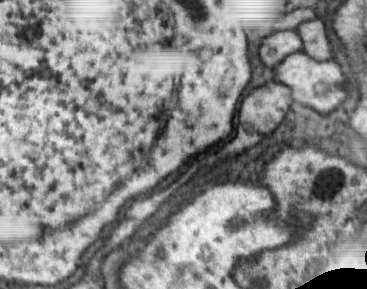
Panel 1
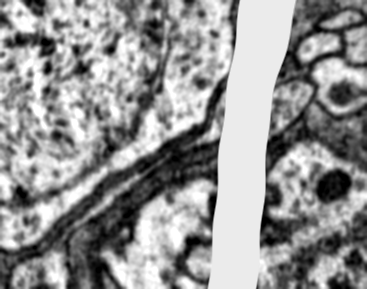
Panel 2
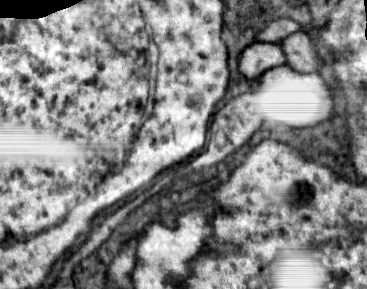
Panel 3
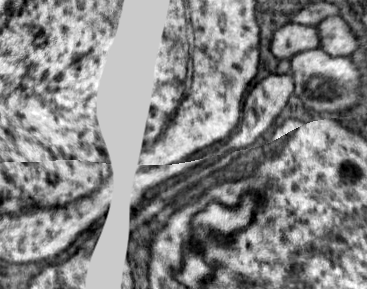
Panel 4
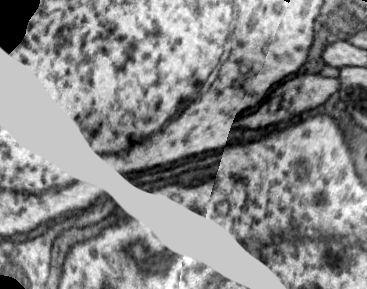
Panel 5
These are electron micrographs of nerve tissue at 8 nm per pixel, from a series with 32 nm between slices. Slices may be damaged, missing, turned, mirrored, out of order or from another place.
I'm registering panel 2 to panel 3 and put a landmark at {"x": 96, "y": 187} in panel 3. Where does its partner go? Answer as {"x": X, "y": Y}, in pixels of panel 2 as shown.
{"x": 107, "y": 156}

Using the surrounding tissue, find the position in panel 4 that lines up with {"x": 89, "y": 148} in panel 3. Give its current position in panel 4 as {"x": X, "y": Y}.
{"x": 78, "y": 124}

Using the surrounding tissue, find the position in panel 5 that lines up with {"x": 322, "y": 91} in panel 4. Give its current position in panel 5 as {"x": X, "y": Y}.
{"x": 366, "y": 103}

